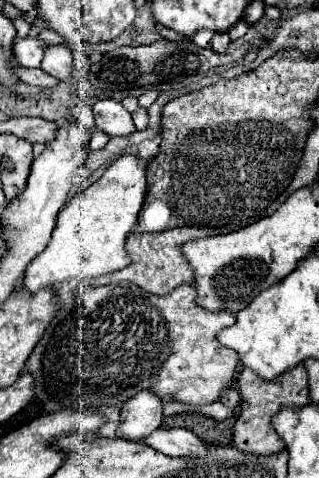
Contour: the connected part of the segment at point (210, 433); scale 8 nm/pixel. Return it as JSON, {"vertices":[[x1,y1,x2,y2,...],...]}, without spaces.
{"vertices":[[179,413,173,417,165,417,161,427,187,427,191,429,201,441,211,445,231,445,233,425,235,425,237,413,225,421,215,421,201,413]]}

